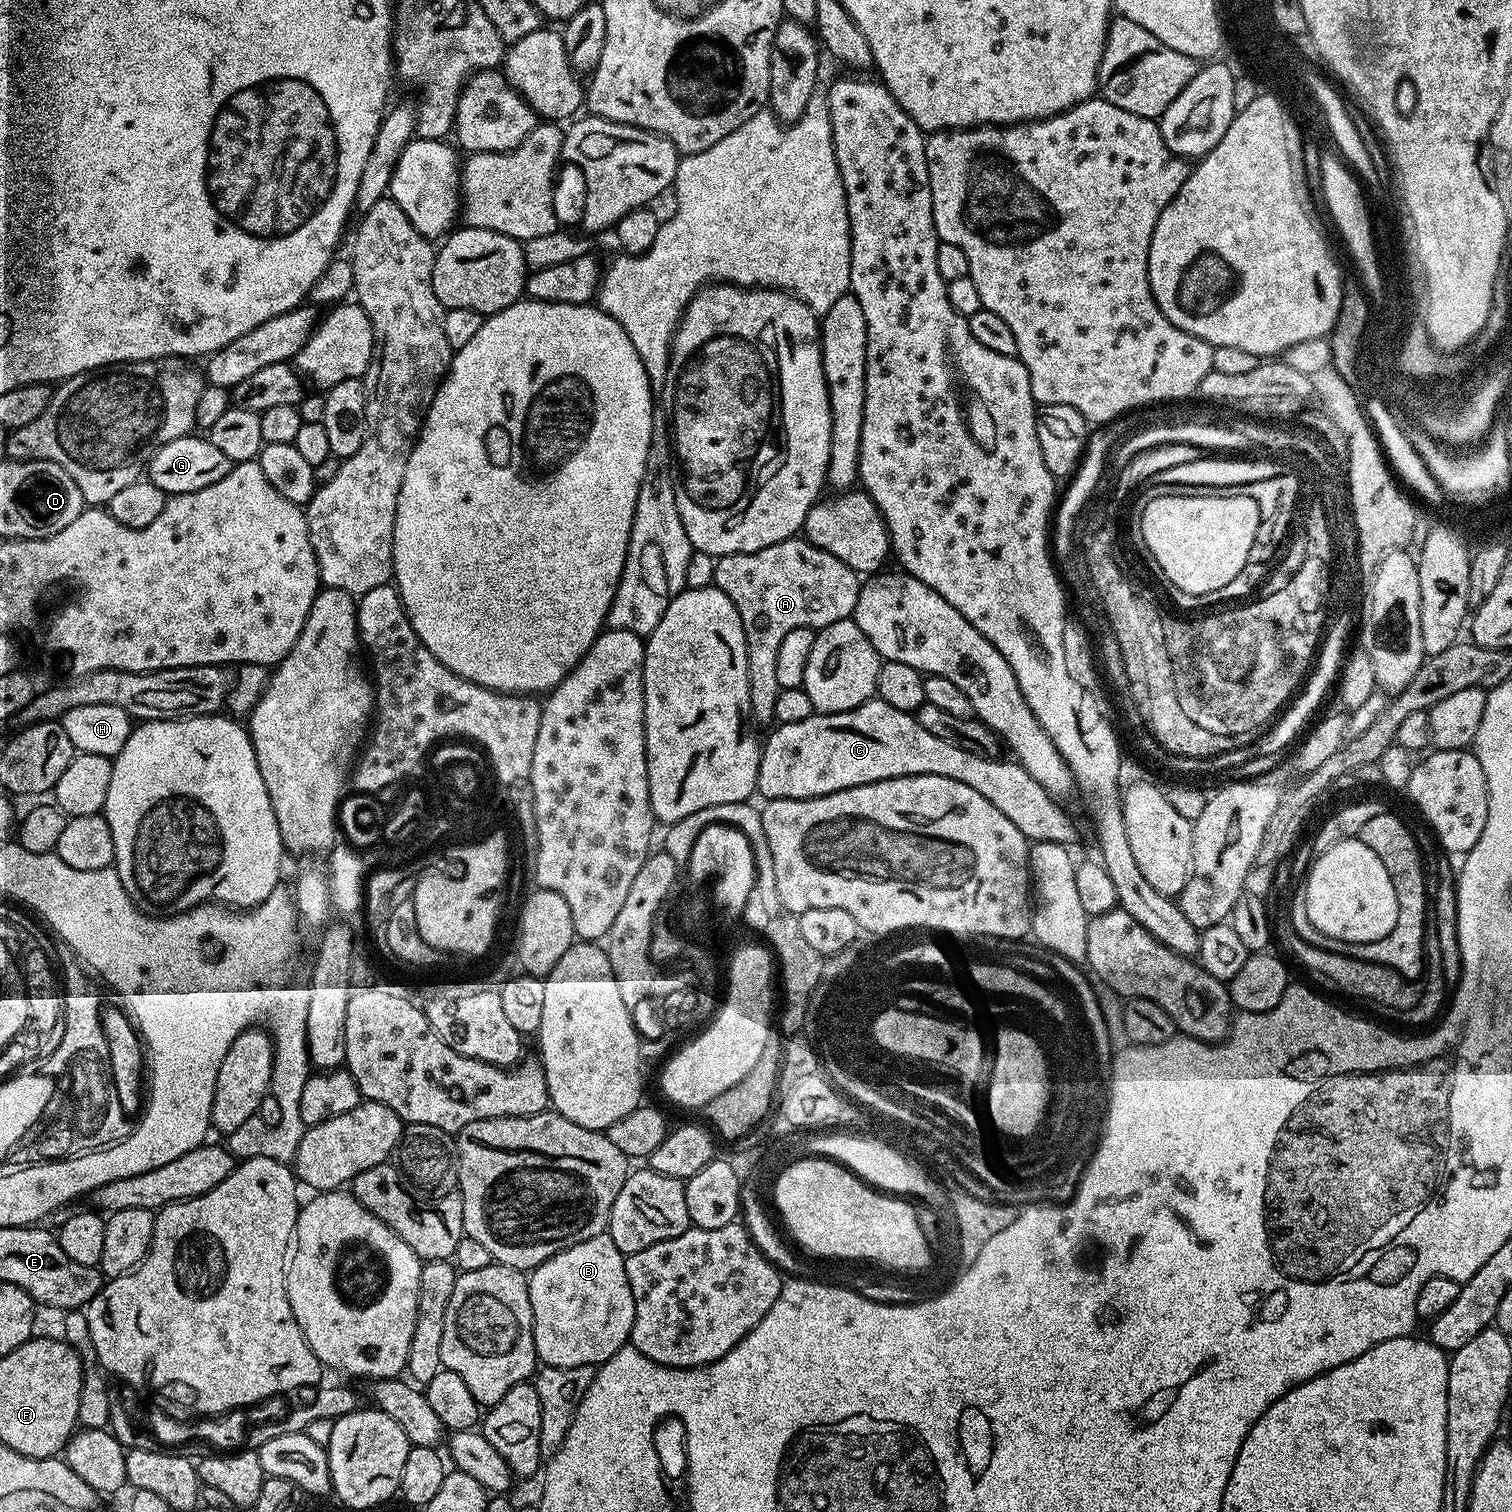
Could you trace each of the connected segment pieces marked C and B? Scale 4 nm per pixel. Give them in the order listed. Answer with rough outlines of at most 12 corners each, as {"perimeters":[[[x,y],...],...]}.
{"perimeters":[[[873,698],[773,727],[756,792],[966,782],[1030,842],[1072,820],[1027,770]],[[607,1234],[527,1277],[536,1358],[599,1366],[629,1343],[625,1253]]]}

